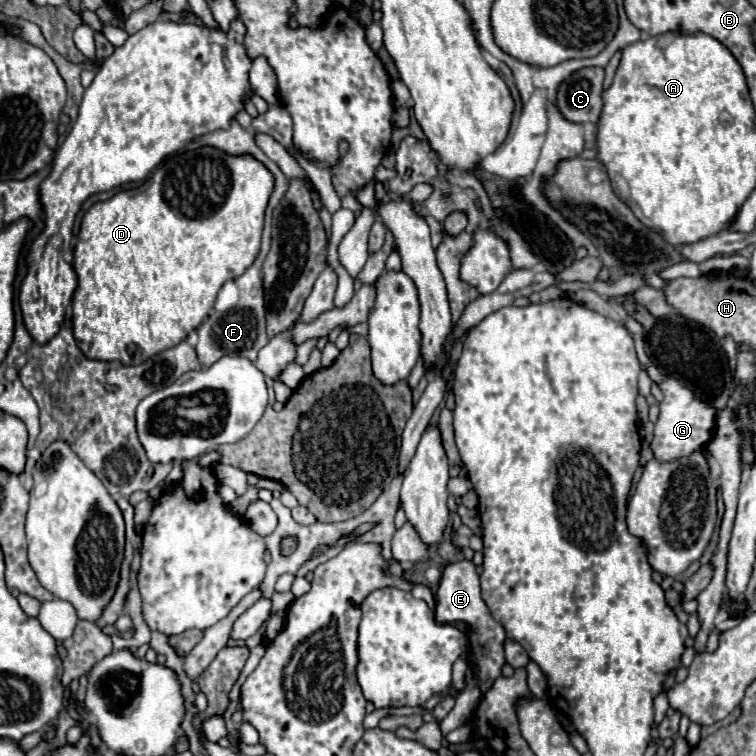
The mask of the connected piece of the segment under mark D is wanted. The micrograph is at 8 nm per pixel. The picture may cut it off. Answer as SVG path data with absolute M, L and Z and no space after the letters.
M203 146L199 150L175 154L175 156L167 158L165 164L161 164L151 174L151 178L147 178L141 186L121 190L111 200L93 204L81 220L77 244L73 248L73 270L75 270L77 282L79 282L79 286L73 294L73 336L77 340L79 350L89 360L103 360L103 362L119 360L125 366L129 366L131 364L131 344L135 344L135 348L141 350L143 360L147 360L153 354L173 348L175 344L185 340L187 334L191 330L195 330L205 320L209 310L213 308L219 288L227 280L235 280L237 276L241 276L257 258L259 244L261 244L263 216L265 216L265 208L267 208L271 192L273 192L273 174L261 162L257 162L253 156L229 156L225 152L219 152L217 148Z

